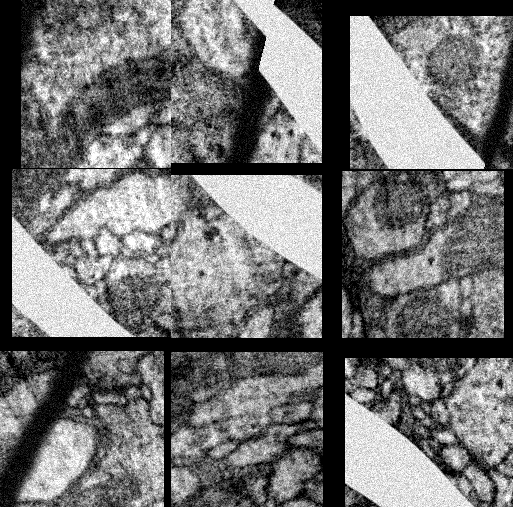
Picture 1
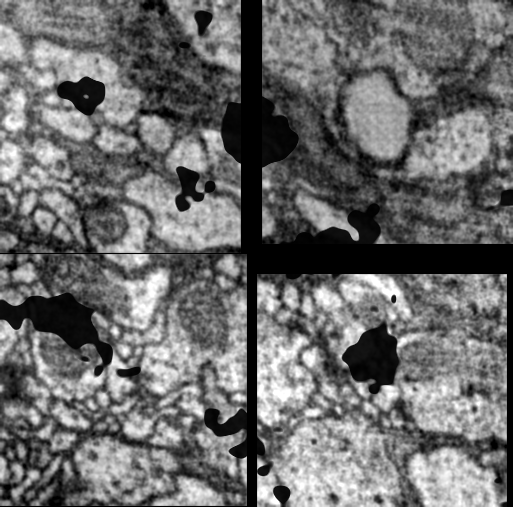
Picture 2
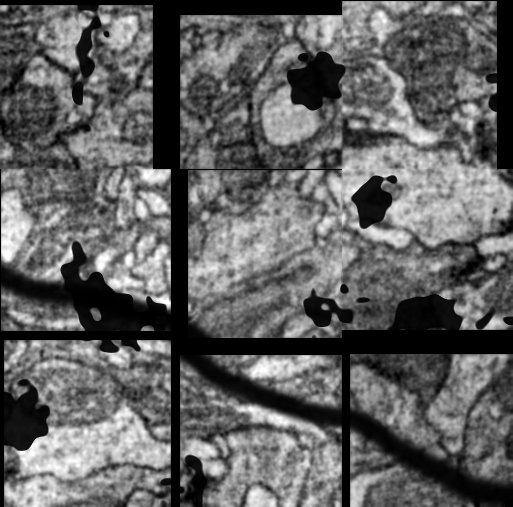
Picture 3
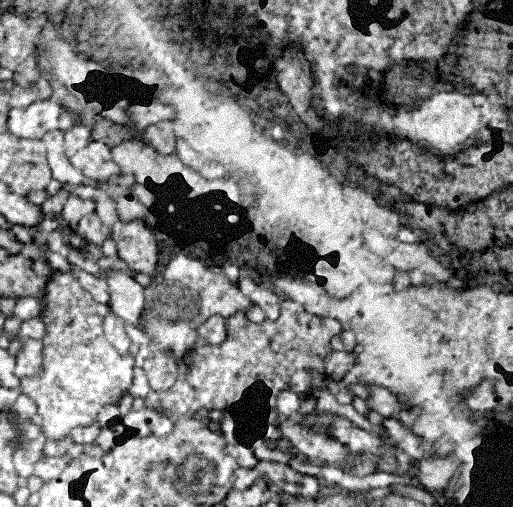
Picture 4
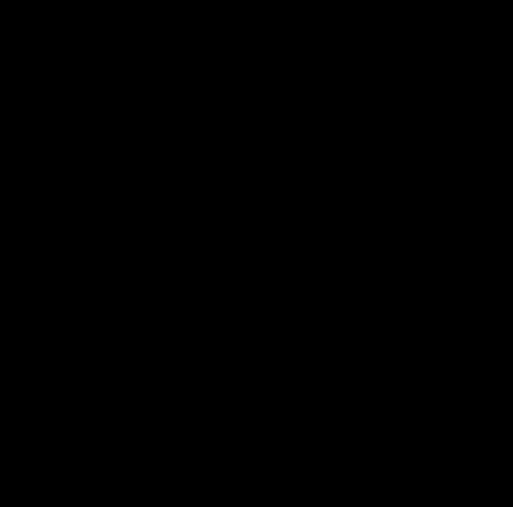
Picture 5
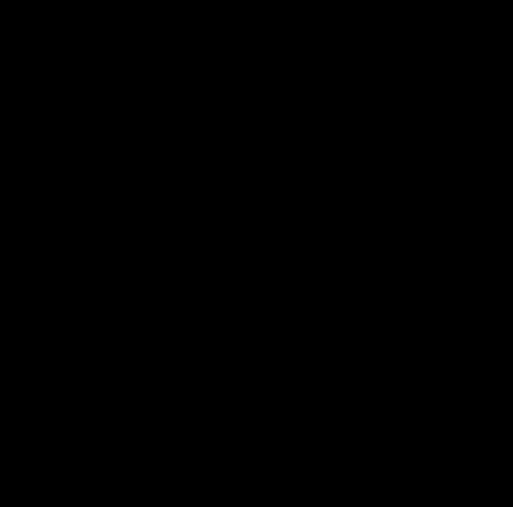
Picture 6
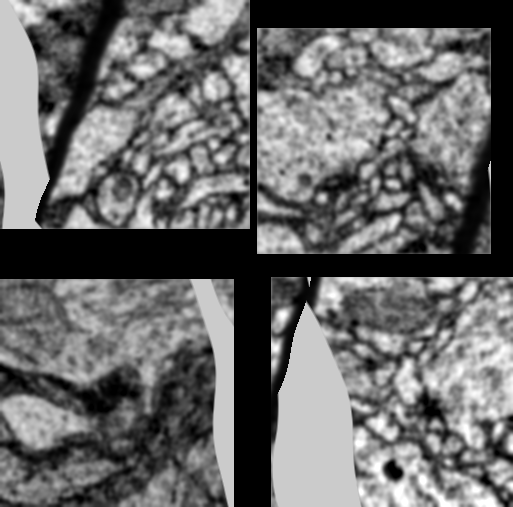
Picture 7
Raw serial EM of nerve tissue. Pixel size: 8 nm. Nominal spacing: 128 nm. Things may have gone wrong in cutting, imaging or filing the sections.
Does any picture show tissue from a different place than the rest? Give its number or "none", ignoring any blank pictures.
3

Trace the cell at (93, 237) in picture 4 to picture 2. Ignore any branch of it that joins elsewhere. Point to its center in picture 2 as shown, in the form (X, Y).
(61, 233)

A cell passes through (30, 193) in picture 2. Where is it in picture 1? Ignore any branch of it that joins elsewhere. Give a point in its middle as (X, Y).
(493, 189)

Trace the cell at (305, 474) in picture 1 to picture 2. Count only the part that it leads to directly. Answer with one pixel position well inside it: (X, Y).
(56, 157)

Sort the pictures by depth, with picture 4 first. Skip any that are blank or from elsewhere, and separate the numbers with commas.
4, 7, 2, 1

